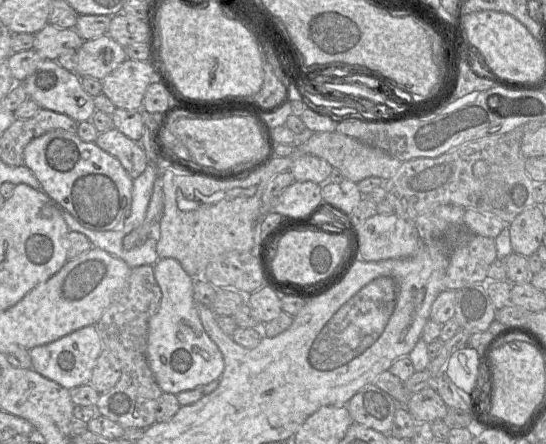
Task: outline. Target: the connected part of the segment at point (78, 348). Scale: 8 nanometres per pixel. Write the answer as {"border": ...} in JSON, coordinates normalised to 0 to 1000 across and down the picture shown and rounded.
{"border":[[[165,732],[99,770],[62,782],[53,788],[53,797],[59,811],[59,831],[128,878],[165,865],[170,831],[189,784],[178,736]]]}

